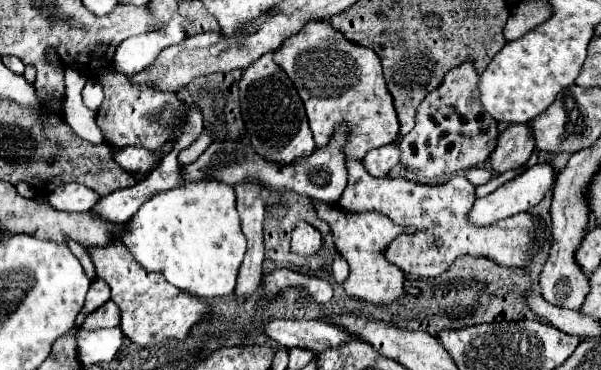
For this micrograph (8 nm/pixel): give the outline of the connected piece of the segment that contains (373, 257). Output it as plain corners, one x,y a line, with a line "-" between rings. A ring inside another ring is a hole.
313,201
313,207
315,207
319,219
323,219
329,225
337,253
349,263
349,277
343,283
347,295
367,301
367,303
375,303
375,305
385,305
385,303
391,303
397,297
401,297
405,275
397,265
393,265
385,259
385,249
397,235
407,233
407,231
413,233
415,229
401,227
401,225
393,223
389,217
375,213
375,211
345,213
339,205
329,205
329,203
319,203
319,201

